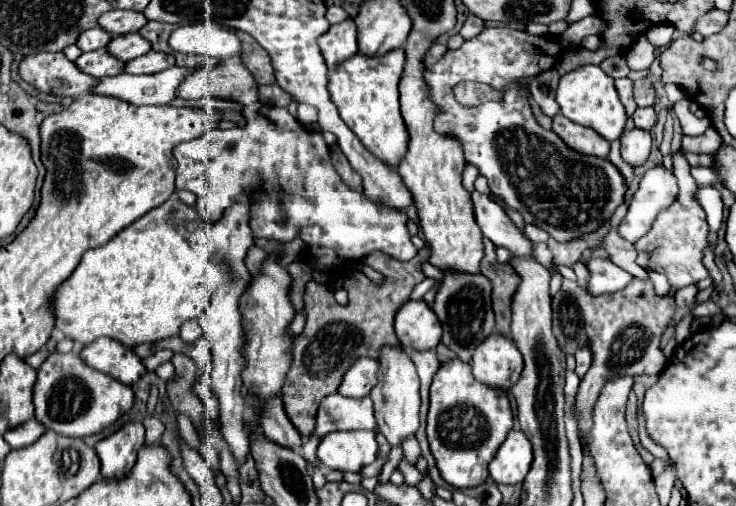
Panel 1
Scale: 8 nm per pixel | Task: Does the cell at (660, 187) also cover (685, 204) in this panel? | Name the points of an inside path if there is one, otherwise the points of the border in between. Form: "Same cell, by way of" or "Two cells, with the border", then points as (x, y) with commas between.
Two cells, with the border (635, 244), (635, 242), (638, 242), (651, 231), (655, 218), (676, 201), (679, 195), (679, 183), (673, 171)

